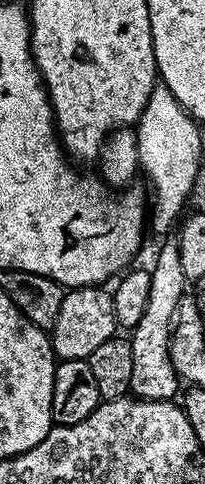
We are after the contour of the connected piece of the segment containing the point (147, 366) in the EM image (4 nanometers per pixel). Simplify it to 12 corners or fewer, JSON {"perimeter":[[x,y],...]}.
{"perimeter":[[177,241],[159,248],[148,306],[128,338],[129,393],[179,393],[170,335],[188,290]]}

